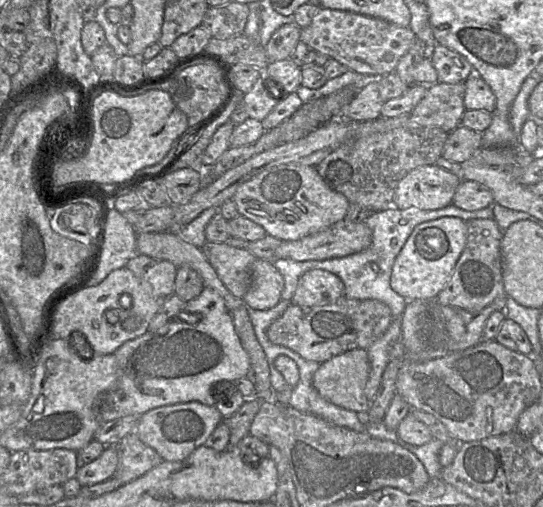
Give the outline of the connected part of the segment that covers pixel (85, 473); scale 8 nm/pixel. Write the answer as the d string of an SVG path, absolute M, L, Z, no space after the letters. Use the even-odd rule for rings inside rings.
M106 446L102 454L92 462L78 468L75 478L81 486L93 485L113 477L118 465L118 452L115 446Z

